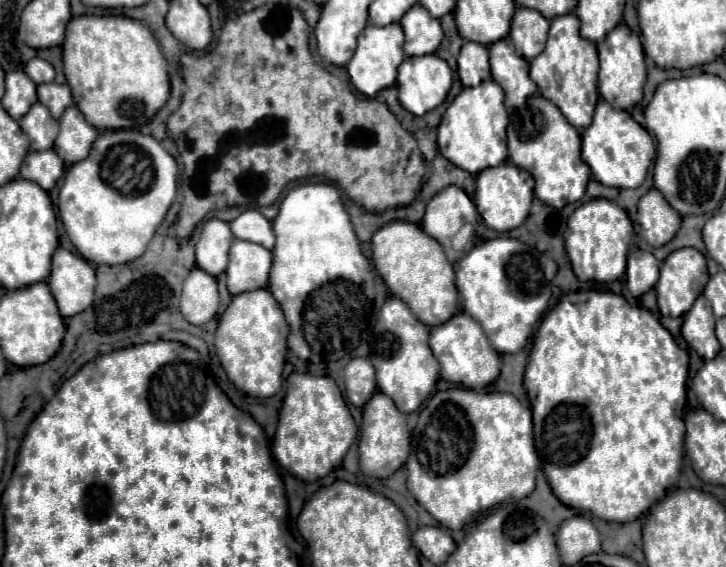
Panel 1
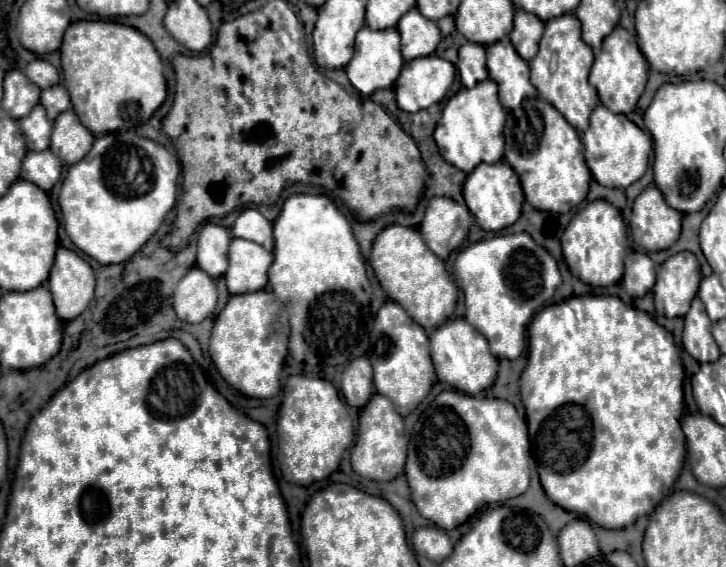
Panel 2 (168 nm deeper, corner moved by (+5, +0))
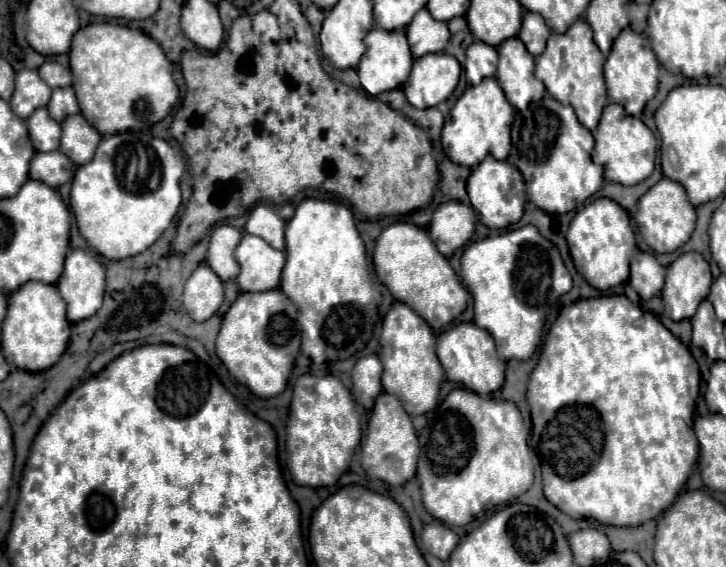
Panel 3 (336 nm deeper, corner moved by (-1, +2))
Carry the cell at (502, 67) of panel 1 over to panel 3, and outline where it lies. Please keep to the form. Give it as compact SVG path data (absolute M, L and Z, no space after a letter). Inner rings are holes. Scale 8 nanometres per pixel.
M513 37L497 47L499 53L499 67L497 67L497 81L505 91L509 103L523 111L529 103L539 101L545 93L545 85L533 75L535 59L529 55L521 39Z

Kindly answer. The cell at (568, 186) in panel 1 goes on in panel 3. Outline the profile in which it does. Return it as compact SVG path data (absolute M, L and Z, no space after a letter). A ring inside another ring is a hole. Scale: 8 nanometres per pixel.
M545 95L539 103L533 103L529 111L517 113L511 135L513 149L509 161L523 173L529 201L539 209L547 213L569 213L599 191L603 171L601 165L591 161L595 141L591 131L577 121L573 107Z

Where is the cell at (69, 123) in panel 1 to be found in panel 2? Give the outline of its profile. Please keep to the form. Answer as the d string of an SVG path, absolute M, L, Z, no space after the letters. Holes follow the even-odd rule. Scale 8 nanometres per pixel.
M67 111L55 119L51 135L51 151L63 163L73 165L75 161L81 161L89 153L93 139L95 137L81 125L75 113Z

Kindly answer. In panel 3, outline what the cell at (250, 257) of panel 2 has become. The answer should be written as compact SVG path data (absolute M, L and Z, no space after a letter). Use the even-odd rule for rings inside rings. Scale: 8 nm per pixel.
M245 233L237 245L235 257L241 265L237 285L241 291L269 291L279 285L285 253L273 249L257 235Z

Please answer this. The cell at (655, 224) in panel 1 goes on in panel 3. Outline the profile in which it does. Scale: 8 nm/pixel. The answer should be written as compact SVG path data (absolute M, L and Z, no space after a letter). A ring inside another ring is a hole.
M663 177L659 183L655 183L637 203L637 215L635 215L637 229L643 235L645 243L655 253L671 253L671 251L679 249L691 237L695 219L697 219L695 207L689 203L685 189L667 177Z

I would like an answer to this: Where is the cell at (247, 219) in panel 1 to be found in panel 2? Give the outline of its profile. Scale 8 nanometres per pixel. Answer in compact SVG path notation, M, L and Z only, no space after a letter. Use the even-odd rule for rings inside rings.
M247 207L231 227L233 237L249 239L265 247L267 251L273 249L273 223L265 219L255 207Z

